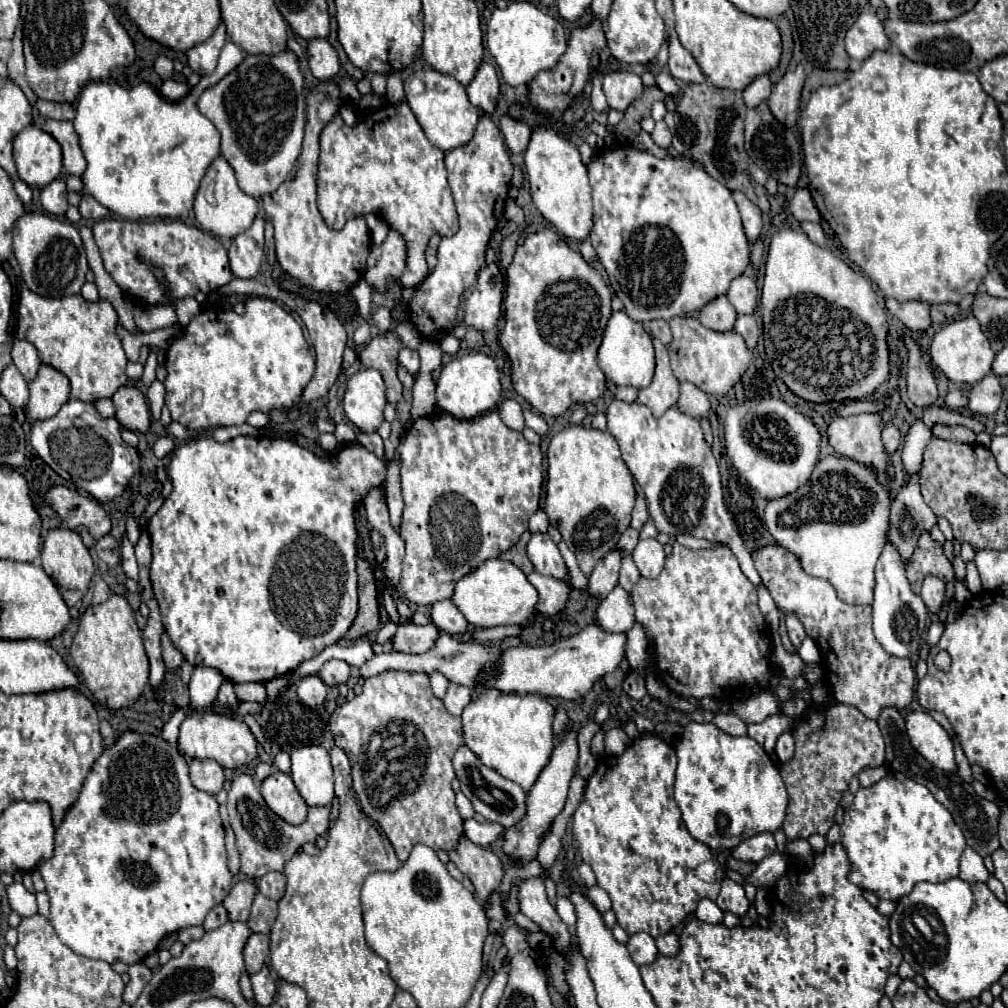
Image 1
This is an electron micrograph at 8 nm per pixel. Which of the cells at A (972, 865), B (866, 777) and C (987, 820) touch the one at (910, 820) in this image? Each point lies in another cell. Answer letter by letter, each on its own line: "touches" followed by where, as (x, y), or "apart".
A: touches (959, 861)
B: touches (877, 781)
C: touches (935, 800)

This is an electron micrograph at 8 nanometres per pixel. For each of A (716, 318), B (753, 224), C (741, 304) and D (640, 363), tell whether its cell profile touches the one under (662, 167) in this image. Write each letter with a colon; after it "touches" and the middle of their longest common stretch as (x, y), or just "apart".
A: touches (708, 302)
B: touches (740, 217)
C: touches (733, 279)
D: touches (633, 319)

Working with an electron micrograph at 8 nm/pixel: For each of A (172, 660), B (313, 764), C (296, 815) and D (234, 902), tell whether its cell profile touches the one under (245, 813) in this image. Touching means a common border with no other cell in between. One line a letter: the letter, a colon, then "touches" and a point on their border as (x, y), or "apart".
A: apart
B: touches (319, 806)
C: touches (277, 814)
D: touches (249, 877)

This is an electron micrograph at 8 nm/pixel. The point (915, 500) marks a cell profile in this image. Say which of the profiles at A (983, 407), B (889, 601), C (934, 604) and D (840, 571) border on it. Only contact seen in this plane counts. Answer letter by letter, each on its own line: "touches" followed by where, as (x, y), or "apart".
A: apart
B: touches (897, 549)
C: apart
D: touches (888, 516)

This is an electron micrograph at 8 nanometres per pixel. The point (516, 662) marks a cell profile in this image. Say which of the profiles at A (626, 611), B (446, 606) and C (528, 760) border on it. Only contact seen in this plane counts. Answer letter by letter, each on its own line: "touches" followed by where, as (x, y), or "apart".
A: touches (608, 630)
B: apart
C: touches (511, 694)

